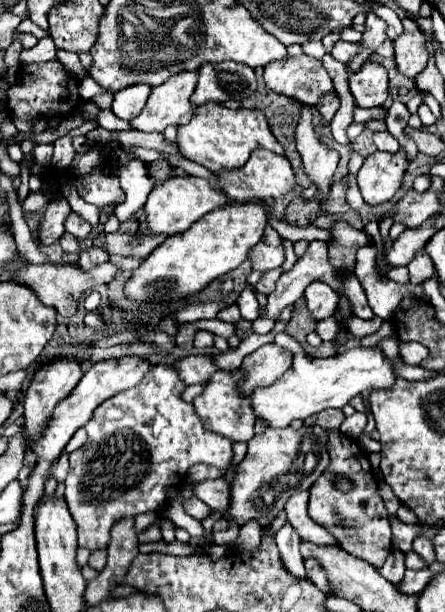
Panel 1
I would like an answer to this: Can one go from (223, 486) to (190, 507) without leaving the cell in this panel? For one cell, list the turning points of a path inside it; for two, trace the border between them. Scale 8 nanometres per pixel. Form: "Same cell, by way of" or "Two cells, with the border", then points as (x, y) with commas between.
Two cells, with the border (194, 496), (201, 499), (203, 503), (206, 503), (212, 509), (212, 512)

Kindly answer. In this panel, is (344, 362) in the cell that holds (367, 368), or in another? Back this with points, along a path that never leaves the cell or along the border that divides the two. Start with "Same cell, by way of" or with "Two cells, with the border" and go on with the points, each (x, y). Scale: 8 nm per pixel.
Same cell, by way of (356, 363)

